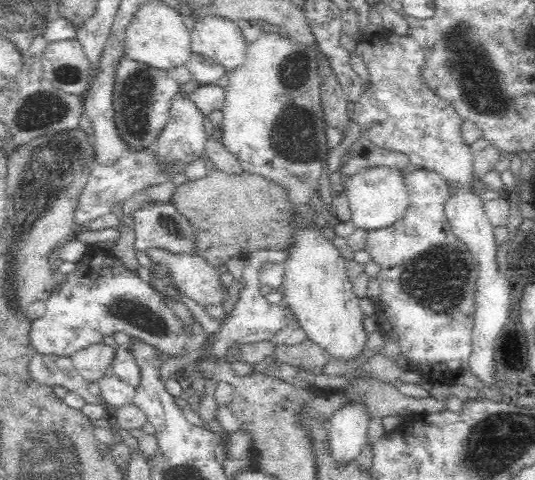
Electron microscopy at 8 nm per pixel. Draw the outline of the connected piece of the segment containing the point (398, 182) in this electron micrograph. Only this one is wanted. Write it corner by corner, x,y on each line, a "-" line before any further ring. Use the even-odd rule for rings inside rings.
384,166
366,168
350,176
346,184
344,194
349,202
352,224
359,231
368,233
389,228
391,224
402,218
409,203
403,172
393,168

